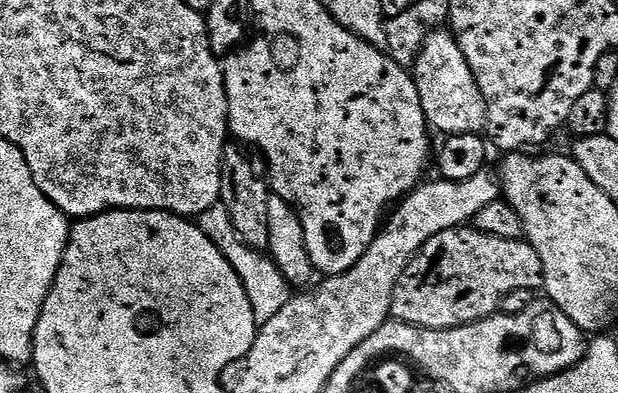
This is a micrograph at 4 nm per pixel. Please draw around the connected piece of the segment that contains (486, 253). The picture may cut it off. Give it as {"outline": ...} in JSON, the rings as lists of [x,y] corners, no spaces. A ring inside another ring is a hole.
{"outline":[[[474,227],[442,229],[420,247],[419,252],[400,275],[399,281],[395,282],[390,316],[396,321],[404,321],[422,329],[452,329],[495,316],[500,312],[505,295],[522,289],[543,289],[541,259],[535,248],[527,244],[526,240],[497,239]]]}

